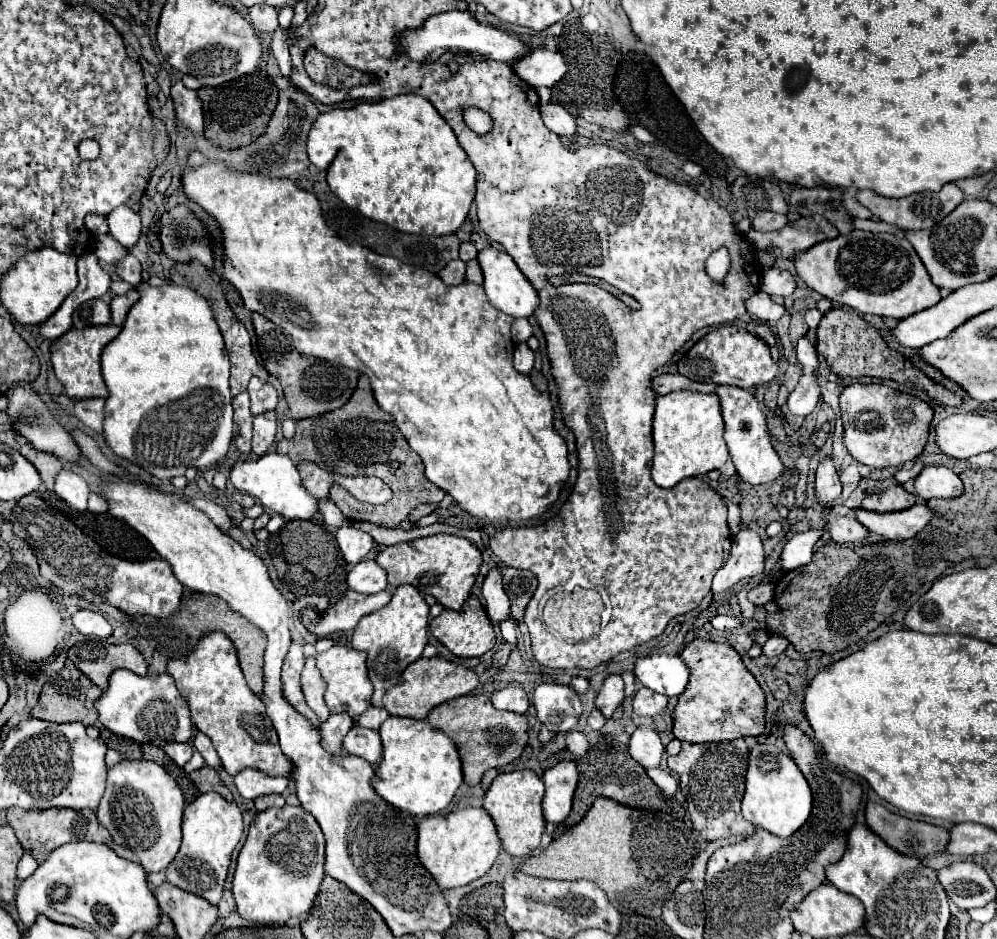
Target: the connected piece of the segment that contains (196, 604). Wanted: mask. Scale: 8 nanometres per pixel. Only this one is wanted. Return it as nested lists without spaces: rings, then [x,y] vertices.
[[[190,593],[186,595],[186,601],[180,603],[180,609],[174,611],[172,625],[182,627],[182,645],[196,645],[202,633],[208,633],[208,631],[222,631],[224,635],[228,635],[238,651],[240,667],[242,667],[248,687],[256,695],[262,695],[262,657],[264,657],[264,647],[266,647],[264,633],[258,627],[252,627],[252,623],[248,623],[244,617],[238,617],[236,613],[232,613],[228,603],[224,603],[220,597],[214,597],[214,595]]]

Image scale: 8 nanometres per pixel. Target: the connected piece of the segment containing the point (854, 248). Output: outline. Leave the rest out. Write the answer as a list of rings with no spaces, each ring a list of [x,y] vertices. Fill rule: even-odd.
[[[856,229],[850,235],[818,243],[806,253],[796,255],[796,271],[798,277],[822,297],[878,317],[904,319],[936,305],[942,299],[940,289],[930,281],[930,275],[914,247],[892,233]]]

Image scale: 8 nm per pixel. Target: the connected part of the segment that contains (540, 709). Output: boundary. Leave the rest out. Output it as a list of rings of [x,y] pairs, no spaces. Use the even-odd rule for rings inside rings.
[[[542,683],[534,691],[534,707],[538,719],[552,733],[568,733],[578,725],[582,703],[576,691],[568,685]]]

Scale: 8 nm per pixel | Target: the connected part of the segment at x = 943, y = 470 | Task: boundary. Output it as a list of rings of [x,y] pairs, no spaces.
[[[944,465],[924,467],[922,473],[916,477],[914,487],[916,487],[916,495],[920,495],[924,501],[930,501],[934,497],[938,499],[958,497],[964,491],[962,479]]]

